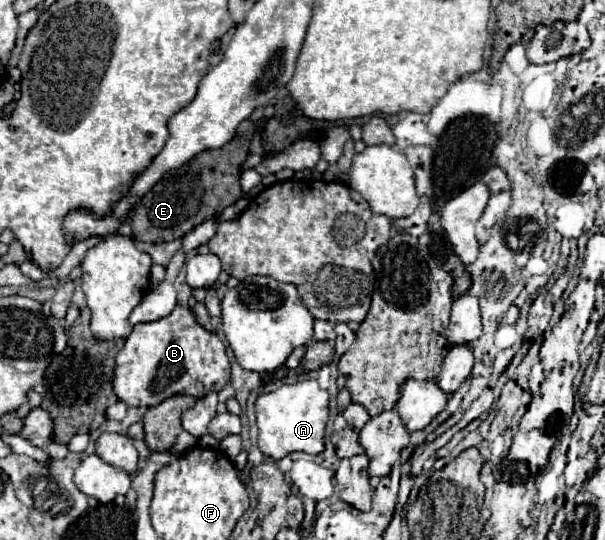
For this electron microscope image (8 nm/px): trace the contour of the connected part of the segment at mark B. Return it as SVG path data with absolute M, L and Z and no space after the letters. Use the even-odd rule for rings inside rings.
M176 305L176 309L164 319L134 325L124 347L116 355L114 393L124 403L136 407L154 407L172 395L190 395L198 399L210 391L218 393L228 381L230 381L230 361L224 343L216 337L216 333L210 333L202 325L198 325L190 307L182 305Z

